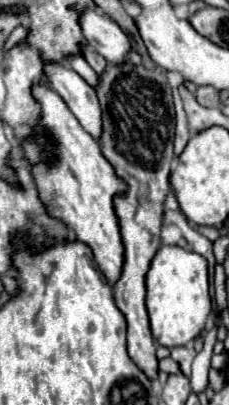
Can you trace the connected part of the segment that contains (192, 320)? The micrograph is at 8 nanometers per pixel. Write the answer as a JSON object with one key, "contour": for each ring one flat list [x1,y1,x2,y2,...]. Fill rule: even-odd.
{"contour":[[161,246,147,272,147,312,157,344,175,348,195,340,211,314,207,260,179,246]]}

